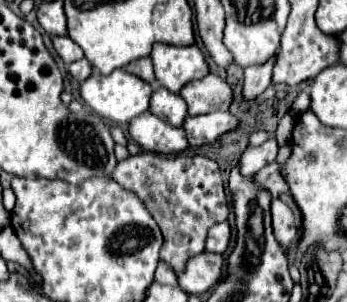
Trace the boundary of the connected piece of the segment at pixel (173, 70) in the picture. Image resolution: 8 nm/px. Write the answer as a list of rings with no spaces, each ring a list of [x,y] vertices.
[[[153,44],[151,60],[155,66],[155,76],[161,86],[169,92],[179,94],[181,86],[189,80],[197,80],[209,74],[203,52],[193,46],[169,46]]]

